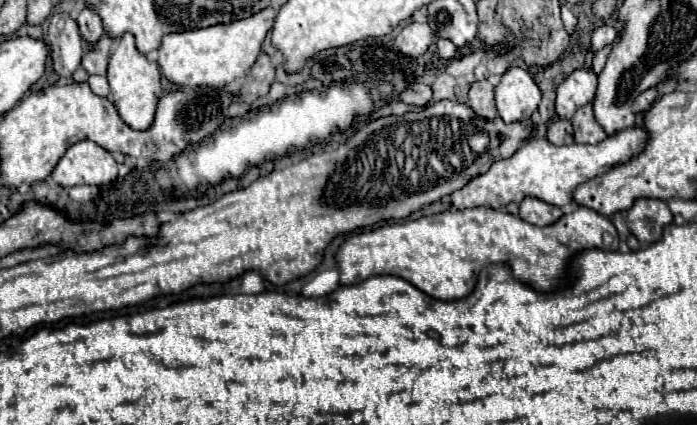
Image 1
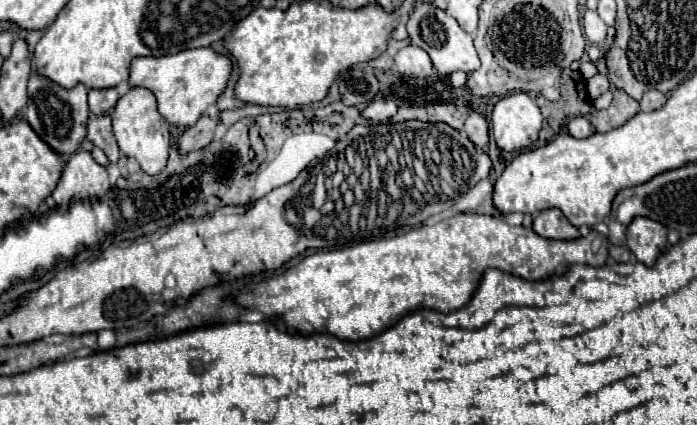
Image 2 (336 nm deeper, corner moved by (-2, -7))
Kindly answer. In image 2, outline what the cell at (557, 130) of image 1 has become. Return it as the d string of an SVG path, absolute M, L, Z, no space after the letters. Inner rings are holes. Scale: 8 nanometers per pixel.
M573 117L569 123L567 123L567 131L571 137L575 139L587 139L595 133L591 121L587 117Z

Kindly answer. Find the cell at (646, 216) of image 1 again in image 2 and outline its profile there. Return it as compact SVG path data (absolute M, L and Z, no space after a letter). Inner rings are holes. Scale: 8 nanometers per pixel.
M635 217L627 227L627 247L631 253L651 267L667 245L667 227L647 217Z

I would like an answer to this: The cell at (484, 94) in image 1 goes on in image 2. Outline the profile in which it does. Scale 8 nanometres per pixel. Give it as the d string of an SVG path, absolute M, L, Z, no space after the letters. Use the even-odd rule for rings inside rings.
M473 111L467 121L465 121L465 133L467 137L479 147L483 149L487 145L487 119L479 113L479 111Z

